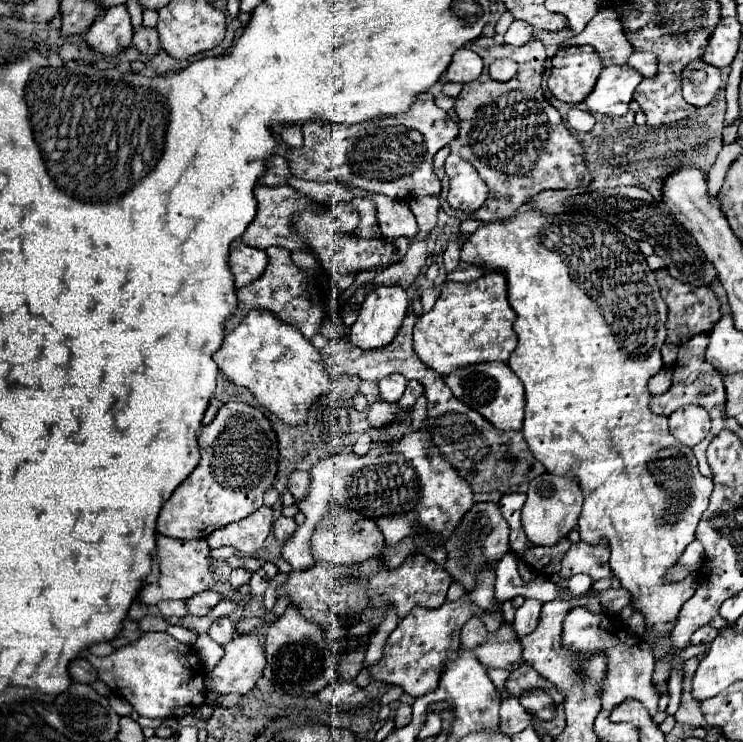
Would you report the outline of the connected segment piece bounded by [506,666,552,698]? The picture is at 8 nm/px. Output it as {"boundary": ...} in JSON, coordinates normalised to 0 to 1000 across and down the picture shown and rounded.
{"boundary":[[[713,898],[700,900],[700,906],[694,906],[694,911],[686,911],[681,925],[684,925],[684,933],[686,933],[684,941],[689,941],[689,938],[694,938],[705,930],[716,930],[716,927],[719,930],[735,930],[735,933],[743,930],[743,922],[738,916],[727,914],[727,911],[719,911],[719,903]]]}

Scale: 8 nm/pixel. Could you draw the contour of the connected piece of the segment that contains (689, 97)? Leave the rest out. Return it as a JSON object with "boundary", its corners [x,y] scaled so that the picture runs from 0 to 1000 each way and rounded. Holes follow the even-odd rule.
{"boundary":[[[934,81],[918,94],[918,127],[921,127],[921,135],[926,140],[931,140],[931,143],[953,143],[958,137],[958,132],[964,129],[966,119],[969,119],[969,92],[964,92],[958,86],[948,86],[948,81]],[[929,94],[950,97],[950,108],[945,113],[934,116],[926,108]]]}

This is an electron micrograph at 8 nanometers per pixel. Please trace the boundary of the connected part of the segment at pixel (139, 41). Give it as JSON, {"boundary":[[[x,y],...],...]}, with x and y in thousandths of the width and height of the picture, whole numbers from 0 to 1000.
{"boundary":[[[188,35],[180,40],[180,54],[178,59],[197,75],[207,75],[215,65],[215,54],[213,54],[213,40],[210,38],[199,38],[199,35]]]}

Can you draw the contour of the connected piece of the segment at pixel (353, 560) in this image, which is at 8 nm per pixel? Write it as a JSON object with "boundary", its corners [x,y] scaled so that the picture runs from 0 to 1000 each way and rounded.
{"boundary":[[[450,685],[423,714],[420,720],[420,749],[425,757],[436,755],[444,760],[485,760],[495,752],[511,752],[517,739],[517,722],[511,722],[511,714],[501,701],[493,695],[485,695],[482,690],[468,690],[466,685]]]}

